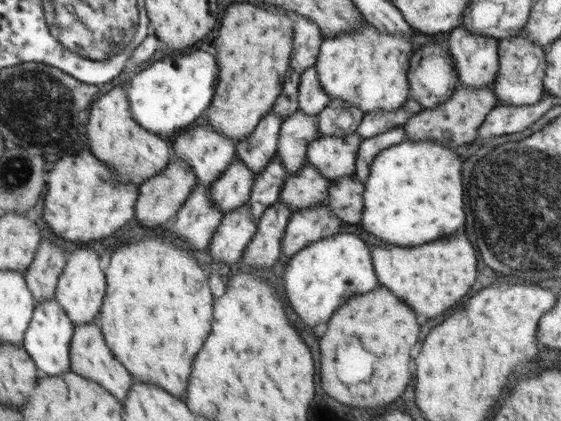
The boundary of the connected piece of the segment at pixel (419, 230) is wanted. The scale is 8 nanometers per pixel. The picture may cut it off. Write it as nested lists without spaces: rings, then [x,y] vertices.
[[[405,139],[397,145],[384,149],[375,156],[370,167],[370,176],[365,182],[364,210],[359,229],[365,230],[376,239],[381,238],[388,244],[415,247],[429,244],[441,237],[451,236],[465,223],[463,211],[463,179],[461,179],[461,155],[455,148],[448,148],[433,140],[413,141]]]

